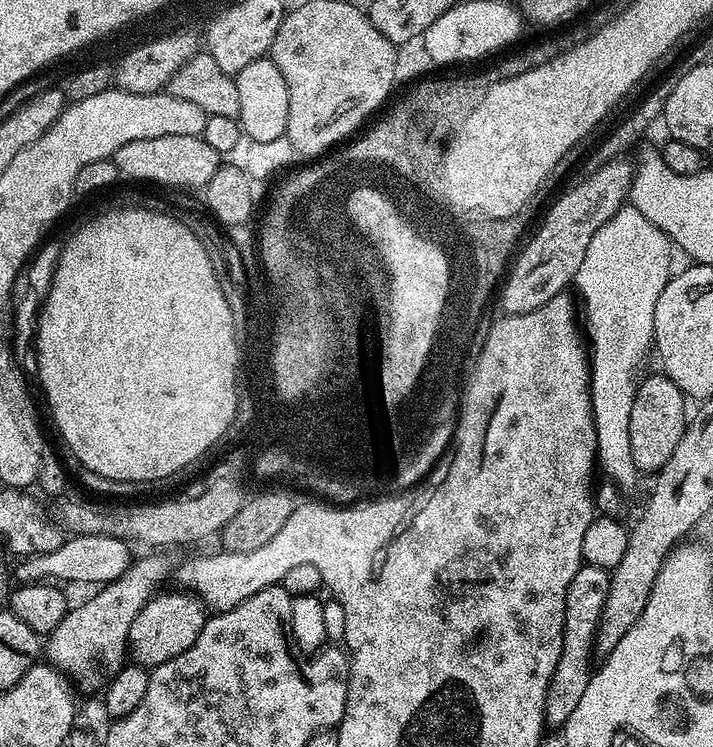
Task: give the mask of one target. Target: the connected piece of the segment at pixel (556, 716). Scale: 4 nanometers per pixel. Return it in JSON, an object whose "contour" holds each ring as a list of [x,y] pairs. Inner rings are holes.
{"contour":[[[584,564],[574,574],[574,582],[570,582],[570,590],[566,592],[566,618],[562,634],[562,654],[558,658],[558,666],[554,678],[548,687],[548,707],[546,720],[556,730],[563,729],[570,714],[576,712],[578,702],[588,695],[588,683],[594,671],[594,645],[596,631],[602,618],[602,606],[606,606],[606,594],[610,572],[607,568],[599,568],[593,564]]]}

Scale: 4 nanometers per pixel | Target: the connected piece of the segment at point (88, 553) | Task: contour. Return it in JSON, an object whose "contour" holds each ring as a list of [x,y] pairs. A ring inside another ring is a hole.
{"contour":[[[69,535],[58,550],[37,552],[34,556],[23,557],[21,564],[14,568],[14,576],[20,582],[64,582],[73,580],[76,584],[103,586],[116,580],[134,563],[133,549],[124,541],[109,536]]]}

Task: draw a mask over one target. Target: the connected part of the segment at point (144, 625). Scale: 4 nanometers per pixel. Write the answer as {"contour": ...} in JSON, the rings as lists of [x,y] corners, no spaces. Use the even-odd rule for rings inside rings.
{"contour":[[[161,591],[153,596],[142,610],[138,610],[138,618],[134,618],[134,626],[130,626],[126,648],[129,653],[132,651],[131,659],[141,668],[151,670],[170,662],[170,658],[178,658],[182,650],[190,650],[190,646],[194,646],[194,638],[198,638],[202,630],[206,619],[205,605],[190,592],[175,591]]]}

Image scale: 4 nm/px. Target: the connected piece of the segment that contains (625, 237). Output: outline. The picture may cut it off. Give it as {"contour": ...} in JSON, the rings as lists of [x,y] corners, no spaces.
{"contour":[[[619,208],[590,238],[586,258],[574,281],[580,291],[582,324],[590,345],[592,417],[596,423],[599,467],[617,489],[632,488],[638,479],[630,450],[630,406],[638,383],[636,371],[654,344],[654,310],[662,290],[673,275],[674,245],[664,231],[638,209]]]}

